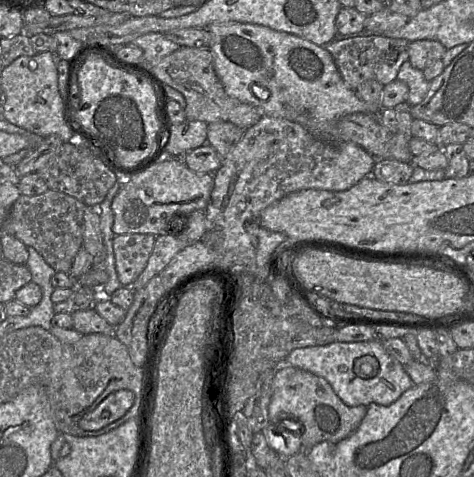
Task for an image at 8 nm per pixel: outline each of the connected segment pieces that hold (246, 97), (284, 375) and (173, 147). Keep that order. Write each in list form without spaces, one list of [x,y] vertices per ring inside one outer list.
[[[213,23],[206,27],[212,36],[213,65],[226,93],[259,109],[264,116],[287,119],[306,128],[315,137],[331,141],[331,126],[341,117],[369,112],[369,106],[343,80],[332,55],[325,46],[297,35],[251,23]]]
[[[280,366],[280,368],[275,369],[273,394],[268,407],[269,421],[274,425],[281,424],[281,426],[289,425],[288,422],[292,422],[296,425],[296,432],[298,432],[297,427],[302,427],[302,430],[300,431],[300,438],[303,449],[307,451],[320,442],[328,441],[337,443],[348,437],[357,429],[366,415],[366,411],[366,406],[345,405],[336,395],[331,385],[317,375],[293,366]]]
[[[186,121],[172,125],[166,157],[182,158],[187,152],[207,144],[208,124],[204,121]]]

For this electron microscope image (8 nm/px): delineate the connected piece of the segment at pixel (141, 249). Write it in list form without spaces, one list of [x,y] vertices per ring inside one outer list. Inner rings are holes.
[[[122,234],[113,239],[113,251],[119,282],[131,288],[146,267],[156,237],[152,234]]]

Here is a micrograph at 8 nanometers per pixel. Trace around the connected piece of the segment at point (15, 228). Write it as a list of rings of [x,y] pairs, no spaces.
[[[50,189],[36,196],[21,195],[11,207],[1,232],[12,235],[26,246],[36,249],[56,272],[69,273],[74,258],[83,246],[83,219],[86,208],[84,203],[74,197]]]

